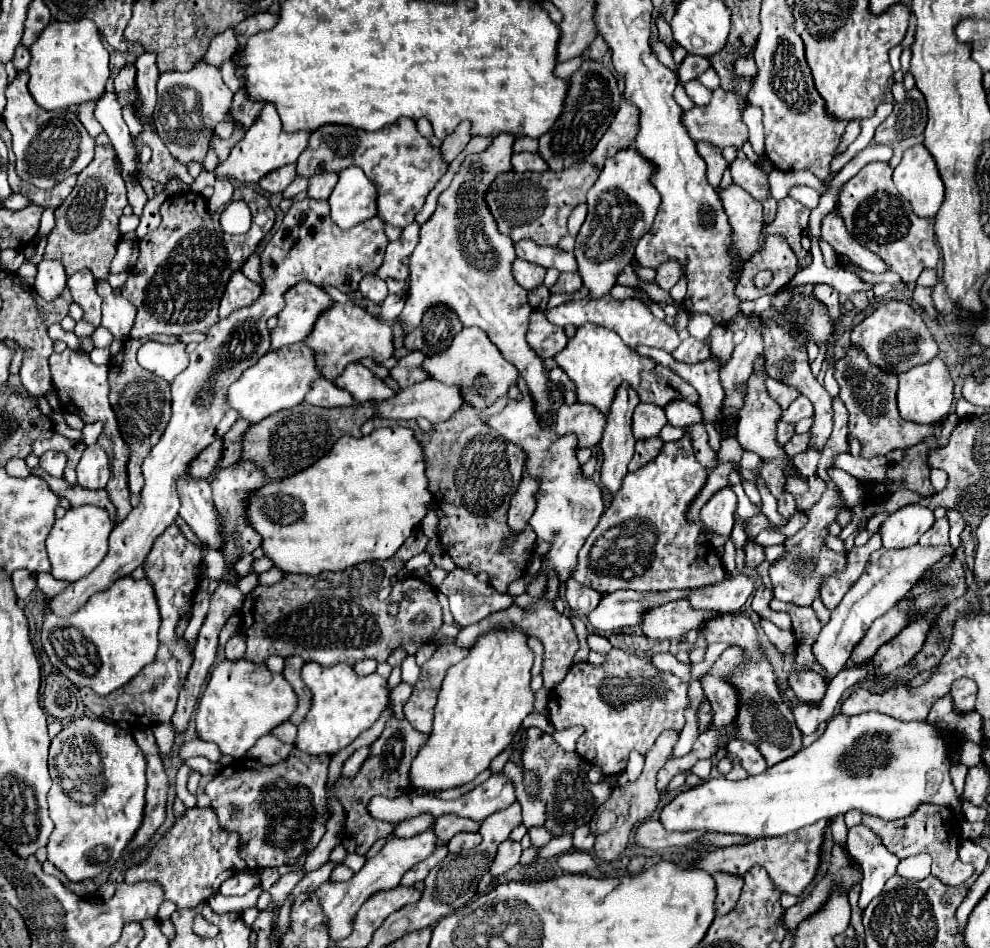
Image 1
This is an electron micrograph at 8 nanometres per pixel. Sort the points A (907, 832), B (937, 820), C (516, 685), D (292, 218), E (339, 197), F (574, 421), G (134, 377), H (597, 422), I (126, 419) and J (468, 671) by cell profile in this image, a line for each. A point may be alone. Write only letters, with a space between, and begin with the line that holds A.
A B
C J
D
E
F H
G I

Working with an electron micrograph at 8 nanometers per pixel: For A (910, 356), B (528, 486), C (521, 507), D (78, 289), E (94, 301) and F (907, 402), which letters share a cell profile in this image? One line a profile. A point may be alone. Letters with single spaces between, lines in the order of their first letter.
A
B C
D E
F

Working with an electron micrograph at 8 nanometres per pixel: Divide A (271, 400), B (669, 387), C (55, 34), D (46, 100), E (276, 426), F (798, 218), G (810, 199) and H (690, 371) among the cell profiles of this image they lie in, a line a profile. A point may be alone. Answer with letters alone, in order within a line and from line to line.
A
B
C D
E
F
G
H

